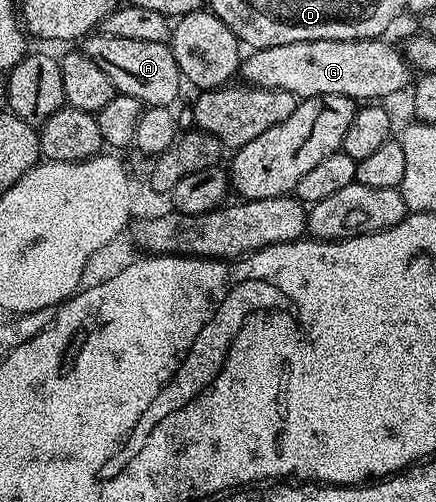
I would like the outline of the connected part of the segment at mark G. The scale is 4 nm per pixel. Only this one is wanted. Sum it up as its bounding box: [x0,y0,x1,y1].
[239,39,411,103]

